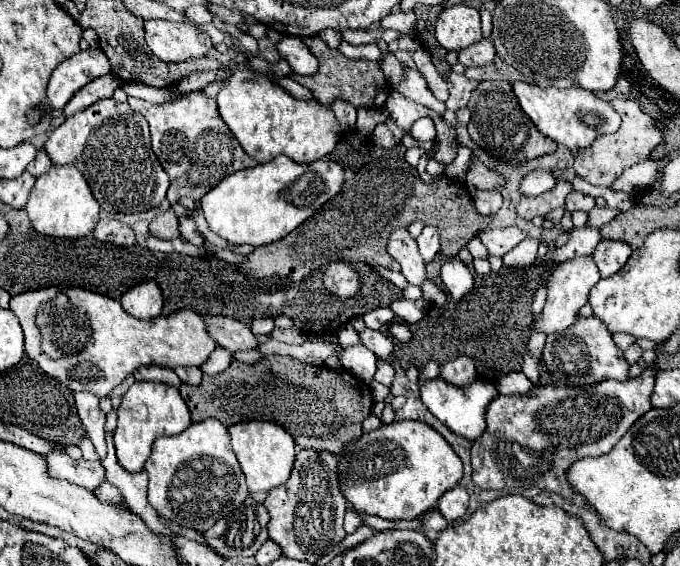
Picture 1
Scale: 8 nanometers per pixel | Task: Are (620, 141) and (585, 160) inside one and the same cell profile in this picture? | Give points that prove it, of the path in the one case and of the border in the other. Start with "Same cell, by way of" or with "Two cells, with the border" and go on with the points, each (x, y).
Same cell, by way of (600, 162)

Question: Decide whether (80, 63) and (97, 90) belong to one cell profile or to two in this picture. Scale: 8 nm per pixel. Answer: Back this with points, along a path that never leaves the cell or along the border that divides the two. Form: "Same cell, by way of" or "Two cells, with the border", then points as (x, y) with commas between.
Two cells, with the border (63, 110), (67, 102), (83, 86), (112, 73)

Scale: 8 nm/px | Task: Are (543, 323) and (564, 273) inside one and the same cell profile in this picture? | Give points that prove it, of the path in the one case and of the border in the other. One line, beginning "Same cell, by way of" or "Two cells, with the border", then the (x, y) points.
Same cell, by way of (559, 301)

